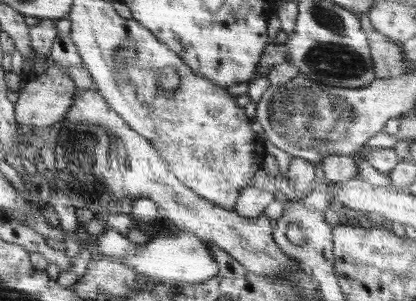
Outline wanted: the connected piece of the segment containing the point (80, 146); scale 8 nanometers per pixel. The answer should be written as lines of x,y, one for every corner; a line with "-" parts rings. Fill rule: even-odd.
92,86
87,90
87,92
77,93
77,96
74,97
73,107
70,108
68,112
66,112
66,117
64,117
64,119
62,119
49,130
46,136
47,142
42,150
40,150
40,152
44,153
44,165
46,165
48,169
48,175
51,179
51,184
56,191
60,191
69,197
80,197
80,199
82,199
82,205
80,205
80,209
88,209
95,215
102,214
103,217
108,217
110,214
120,214
117,212
117,210
118,208
121,209
122,205
127,203
134,203
139,197
146,197
152,199
152,201
156,203
156,206
162,211
161,217
171,225
173,230
189,231
196,237
202,239
203,242
207,242
214,246
220,246
234,258
237,258
237,260
243,266
245,266
245,268
249,270
250,273
278,279
285,278
290,272
297,272
298,270
302,270
308,274
308,269
302,263
300,263
295,258
290,257
289,254
286,254
284,250
282,250
277,244
276,239
273,237
274,229
270,226
269,218
267,218
265,215
257,218
242,217
237,213
236,210
223,209
222,207
215,205
213,202
207,201
206,199
198,196
196,193
194,193
194,191
192,191
192,189
189,189
181,181
178,181
178,178
172,173
170,166
166,163
166,161
161,158
154,145
152,145
148,139
142,137
141,134
138,134
136,131
130,129
130,127
126,125
125,121
118,114
119,113
116,110
109,106
109,103
105,101
105,98
102,97
102,95
100,95
95,86

